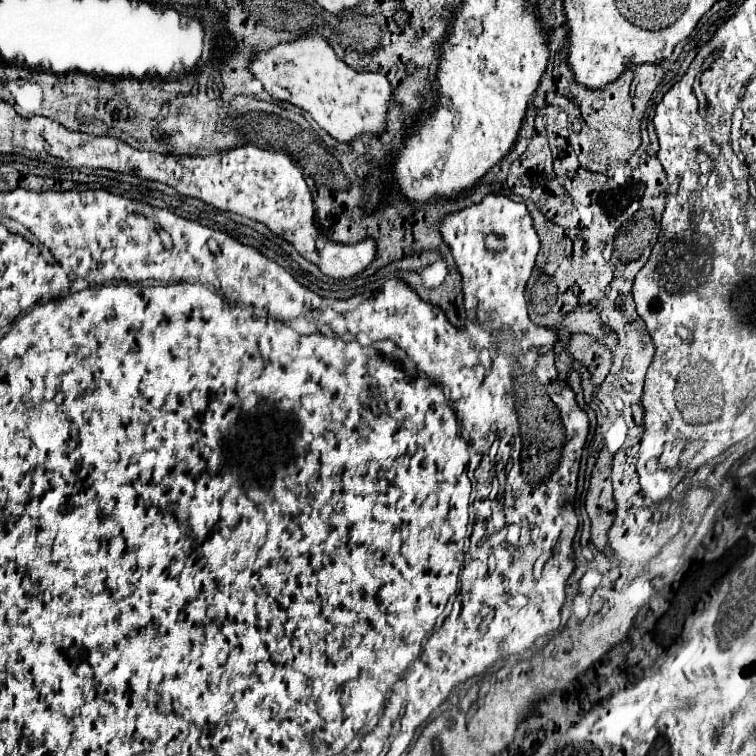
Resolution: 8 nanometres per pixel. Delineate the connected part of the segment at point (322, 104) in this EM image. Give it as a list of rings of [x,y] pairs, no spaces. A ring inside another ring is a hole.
[[[303,35],[297,41],[275,45],[269,51],[253,51],[247,63],[249,71],[273,71],[277,83],[263,83],[265,91],[279,101],[289,101],[313,115],[313,119],[337,141],[349,143],[351,139],[373,133],[381,135],[385,131],[385,117],[393,105],[391,85],[381,73],[361,73],[343,63],[329,41],[323,35]],[[317,57],[317,59],[315,59]],[[273,61],[285,63],[285,71],[273,71]],[[279,77],[285,77],[291,83],[281,83]]]

